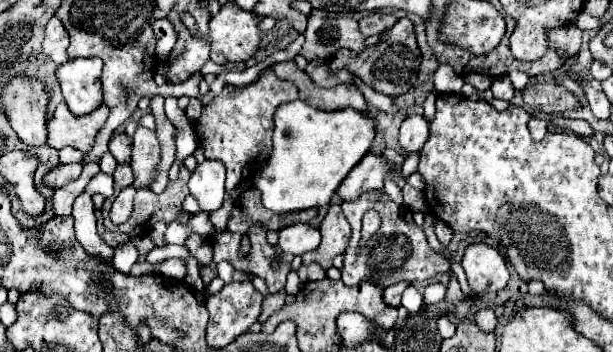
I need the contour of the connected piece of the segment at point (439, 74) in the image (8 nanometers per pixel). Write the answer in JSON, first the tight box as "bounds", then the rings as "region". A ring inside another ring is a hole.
{"bounds":[434,65,464,95],"region":[[[440,65],[434,75],[434,89],[440,91],[442,95],[462,95],[461,90],[464,83],[464,78],[459,77],[450,65]]]}

